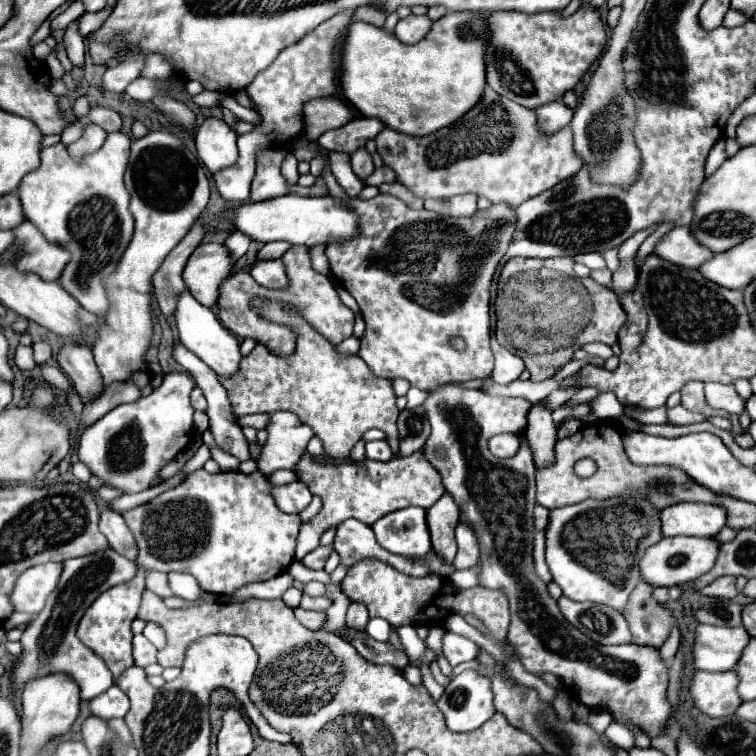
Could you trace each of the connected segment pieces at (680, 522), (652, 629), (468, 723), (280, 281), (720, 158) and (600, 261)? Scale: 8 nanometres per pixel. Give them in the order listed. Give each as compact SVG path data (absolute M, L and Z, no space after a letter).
M678 503L660 511L664 537L712 537L726 523L726 511L706 503Z
M640 581L626 603L624 617L630 625L634 643L660 649L674 625L674 617L668 609L654 601L652 589L654 587Z
M472 669L452 677L436 705L444 713L450 731L472 731L496 713L492 705L490 679Z
M280 259L272 261L256 261L250 269L250 275L268 289L286 289L288 287L288 275L284 271L284 265Z
M724 137L718 139L718 143L714 143L710 155L708 155L708 161L706 161L706 175L712 175L724 161L726 161L726 151L724 151L726 143L724 143Z
M584 253L584 255L576 255L574 259L578 263L584 263L590 269L606 269L606 261L600 253Z

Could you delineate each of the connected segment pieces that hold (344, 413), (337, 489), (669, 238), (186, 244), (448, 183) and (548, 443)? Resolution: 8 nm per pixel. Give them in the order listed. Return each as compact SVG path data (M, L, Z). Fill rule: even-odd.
M254 299L254 309L260 311L266 319L274 319L278 323L290 323L296 331L298 331L298 343L296 343L296 353L292 357L276 357L270 349L266 349L264 345L256 345L252 349L250 355L246 355L240 363L240 375L236 377L220 377L222 385L226 387L228 395L230 395L230 403L234 407L236 415L250 415L250 413L276 413L276 411L290 411L294 415L298 415L302 419L302 423L310 425L314 429L314 433L324 441L324 449L328 451L330 457L334 459L348 459L350 449L362 439L364 431L376 427L382 429L386 433L386 439L392 447L392 451L398 451L398 439L396 439L396 393L392 389L392 381L390 379L378 379L368 367L366 363L362 363L362 359L358 355L338 355L336 345L332 345L328 339L324 339L322 335L318 335L312 327L306 327L306 323L302 323L302 319L298 319L294 315L294 311L290 311L288 307L274 303L274 301L262 301L262 299Z
M422 451L408 457L394 457L386 463L372 459L364 459L360 463L356 461L334 463L332 459L312 459L310 455L302 455L302 463L298 463L296 473L300 475L300 481L304 481L310 487L310 493L320 495L324 501L322 511L310 521L302 523L300 527L296 547L298 561L320 545L320 535L324 533L326 527L336 527L350 517L366 525L372 525L380 517L410 505L428 509L444 493L440 473L434 471L434 467L430 465L430 461L424 457Z
M672 227L654 247L654 255L680 265L680 267L690 267L696 269L702 265L710 255L714 255L710 249L702 247L692 235L688 227Z
M200 221L192 225L188 235L168 253L160 269L152 277L152 287L154 287L154 297L158 301L158 309L164 317L170 317L176 309L178 295L186 289L182 281L182 269L192 255L192 251L198 247L198 243L204 237L204 227Z
M490 87L484 89L480 101L464 117L436 133L430 133L426 137L410 137L386 127L374 141L384 165L394 169L398 183L406 185L410 191L414 191L414 195L420 195L422 199L448 199L454 195L474 193L484 195L492 203L504 201L512 207L518 207L526 199L536 197L542 191L552 189L562 179L572 177L582 167L582 159L572 147L570 127L564 127L556 133L542 133L538 129L538 117L532 109L526 109L510 101L508 97L498 95Z
M544 403L532 405L524 435L532 449L536 467L538 469L550 467L554 463L554 445L558 441L558 429L550 419L550 409L546 409Z

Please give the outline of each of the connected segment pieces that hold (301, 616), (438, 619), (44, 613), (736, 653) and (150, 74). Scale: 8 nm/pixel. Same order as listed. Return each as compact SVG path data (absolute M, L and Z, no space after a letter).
M296 607L294 609L294 615L296 615L296 619L306 627L306 629L318 629L322 623L324 623L324 619L326 619L326 615L324 613L320 613L320 611L306 611L306 609L302 609L302 607Z
M362 559L356 565L352 565L342 579L342 591L350 601L364 603L368 607L370 617L382 617L392 627L402 625L442 625L444 619L450 615L474 615L480 619L490 635L498 641L506 641L508 637L508 625L510 625L510 611L508 611L508 599L498 589L488 587L472 587L472 589L460 589L450 579L440 575L426 575L426 577L410 577L388 563L380 559Z
M114 549L102 551L100 555L88 555L82 559L64 561L64 571L62 571L58 587L50 593L46 607L26 627L20 639L24 649L18 661L14 663L12 689L22 689L30 679L54 673L54 667L58 667L58 671L74 677L74 681L80 687L82 699L94 699L102 695L104 691L108 691L114 685L114 681L106 663L78 641L76 629L82 615L86 613L86 609L94 603L98 595L102 595L114 585L130 581L132 577L136 577L136 573L138 573L136 563L118 555Z
M698 625L692 657L694 667L702 671L730 671L738 663L750 635L744 627Z
M148 53L144 61L142 77L150 81L162 81L162 79L168 79L172 71L174 67L168 63L168 59L164 59L160 53Z

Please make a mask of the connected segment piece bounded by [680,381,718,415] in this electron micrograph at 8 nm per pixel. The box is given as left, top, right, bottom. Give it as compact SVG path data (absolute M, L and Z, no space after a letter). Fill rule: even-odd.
M688 381L682 389L682 407L688 411L700 411L704 415L718 415L712 407L708 407L704 399L704 383L702 381Z

